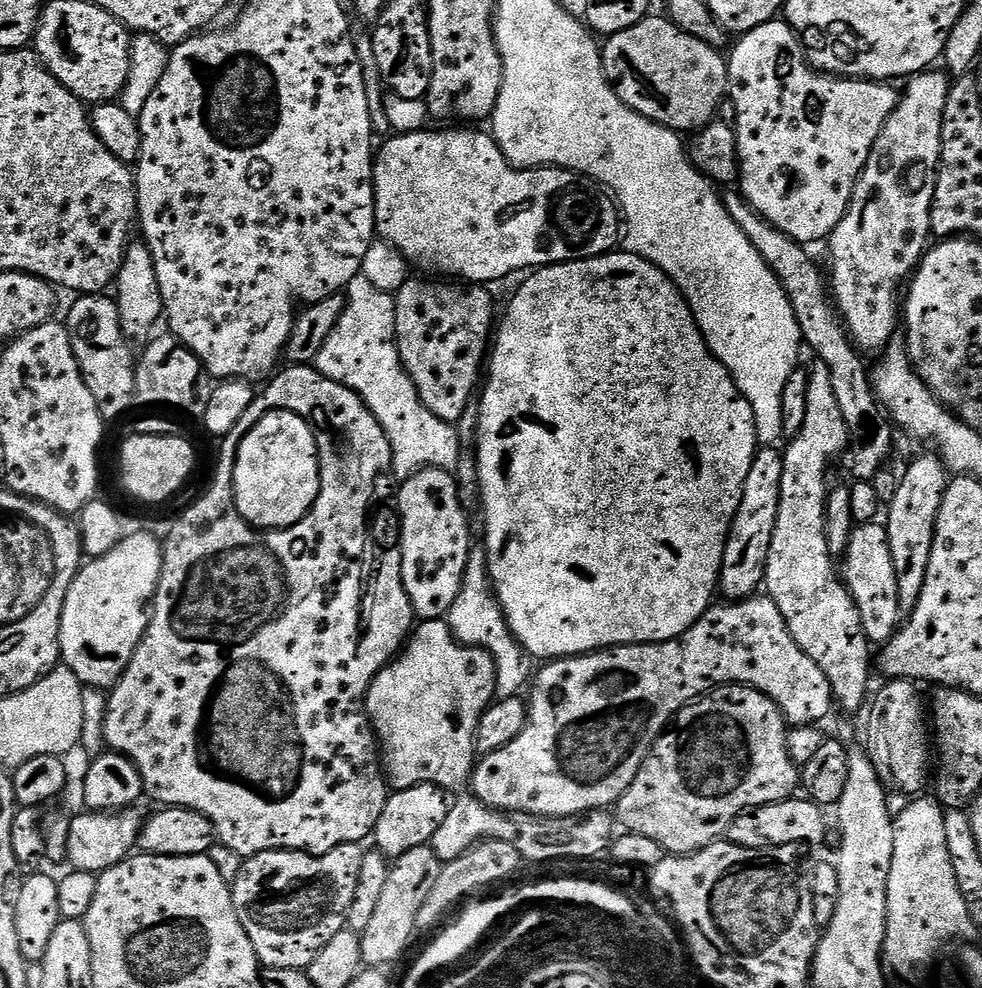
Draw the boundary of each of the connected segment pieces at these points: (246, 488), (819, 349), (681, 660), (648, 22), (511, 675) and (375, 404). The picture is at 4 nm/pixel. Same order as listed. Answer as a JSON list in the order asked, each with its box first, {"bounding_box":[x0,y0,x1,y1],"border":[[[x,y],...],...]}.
[{"bounding_box":[232,411,320,532],"border":[[[292,411],[268,412],[243,438],[235,462],[232,488],[235,490],[236,510],[251,526],[269,532],[297,524],[312,508],[320,489],[320,463],[316,436],[307,420]]]},{"bounding_box":[723,190,894,482],"border":[[[728,190],[723,193],[724,208],[737,226],[750,238],[754,250],[762,256],[762,262],[776,275],[790,306],[794,310],[794,318],[798,320],[803,343],[812,347],[815,359],[826,370],[830,370],[830,386],[834,386],[834,394],[838,398],[838,406],[842,410],[842,418],[846,418],[848,427],[848,451],[846,461],[848,468],[860,482],[871,482],[881,468],[889,463],[888,455],[892,452],[892,432],[894,425],[886,415],[881,403],[872,391],[869,369],[864,369],[860,361],[861,353],[854,347],[847,331],[833,305],[830,303],[830,292],[826,282],[820,278],[814,261],[808,257],[809,249],[797,244],[786,234],[782,234],[772,224],[761,218],[739,191]]]},{"bounding_box":[470,594,834,816],"border":[[[766,594],[749,596],[747,600],[737,600],[735,602],[713,603],[712,607],[705,612],[704,617],[690,630],[686,630],[679,640],[667,640],[661,644],[621,644],[619,648],[610,648],[599,652],[587,652],[584,656],[566,656],[563,660],[550,660],[543,665],[540,673],[535,673],[532,688],[532,700],[527,701],[528,724],[506,746],[498,750],[487,753],[477,763],[470,781],[471,795],[479,803],[498,812],[525,812],[535,816],[577,816],[579,812],[594,812],[597,810],[608,810],[615,805],[617,800],[622,798],[622,794],[634,782],[638,770],[642,766],[644,759],[648,757],[648,751],[654,746],[654,742],[659,736],[664,735],[666,729],[673,723],[677,712],[682,711],[685,706],[694,700],[699,700],[705,692],[713,686],[727,684],[747,684],[749,688],[756,688],[759,692],[765,692],[774,703],[780,708],[785,720],[792,726],[816,726],[834,712],[834,701],[830,682],[826,682],[826,674],[818,670],[818,662],[810,658],[794,642],[786,622],[782,618],[782,613],[778,611],[778,606]]]},{"bounding_box":[602,14,728,134],"border":[[[649,14],[621,32],[613,32],[602,44],[604,76],[608,85],[638,114],[681,134],[695,134],[715,119],[720,103],[725,103],[728,90],[728,61],[721,49],[686,34],[663,15]]]},{"bounding_box":[446,544,530,696],"border":[[[474,544],[467,558],[466,574],[460,587],[458,598],[454,598],[454,606],[450,606],[446,617],[450,630],[461,644],[469,648],[481,648],[490,653],[496,662],[496,695],[515,696],[523,693],[530,680],[528,663],[530,657],[525,652],[516,636],[513,634],[504,611],[500,609],[500,601],[492,588],[492,581],[488,577],[488,557],[483,545]]]},{"bounding_box":[314,241,452,482],"border":[[[373,241],[364,255],[362,274],[348,283],[338,322],[314,361],[317,372],[349,388],[372,411],[388,436],[390,465],[400,482],[425,468],[420,463],[420,432],[448,432],[452,426],[426,410],[408,371],[400,363],[393,294],[408,279],[408,271],[410,266],[399,251],[384,241]]]}]

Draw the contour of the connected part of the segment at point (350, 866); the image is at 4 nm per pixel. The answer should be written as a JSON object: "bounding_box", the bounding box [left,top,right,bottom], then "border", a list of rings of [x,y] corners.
{"bounding_box":[231,844,365,970],"border":[[[343,844],[330,850],[325,856],[312,856],[309,852],[281,850],[263,852],[247,857],[241,872],[231,883],[234,906],[244,929],[254,942],[261,965],[270,968],[298,968],[306,970],[314,958],[342,931],[348,922],[348,911],[354,902],[354,890],[358,887],[358,874],[362,870],[365,849],[360,844]]]}

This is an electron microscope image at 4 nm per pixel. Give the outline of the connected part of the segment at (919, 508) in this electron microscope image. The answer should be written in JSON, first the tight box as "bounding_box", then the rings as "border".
{"bounding_box":[886,455,950,618],"border":[[[939,455],[920,456],[908,469],[902,472],[900,485],[894,500],[886,506],[886,527],[888,530],[888,541],[890,542],[890,558],[894,558],[894,574],[898,578],[898,606],[901,617],[907,618],[918,606],[918,598],[922,592],[922,586],[926,580],[926,570],[930,566],[930,550],[934,546],[934,530],[936,529],[936,519],[938,510],[942,506],[944,491],[948,489],[950,479],[949,469],[946,467]]]}

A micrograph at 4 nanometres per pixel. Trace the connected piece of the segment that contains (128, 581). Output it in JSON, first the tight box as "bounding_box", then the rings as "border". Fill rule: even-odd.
{"bounding_box":[60,532,164,690],"border":[[[136,532],[133,536],[125,535],[108,553],[89,559],[76,573],[74,582],[70,582],[70,590],[66,594],[62,610],[60,658],[63,667],[78,674],[81,684],[101,690],[116,687],[126,666],[134,658],[134,650],[148,633],[150,605],[156,599],[163,561],[164,549],[161,541],[156,541],[148,532]]]}

